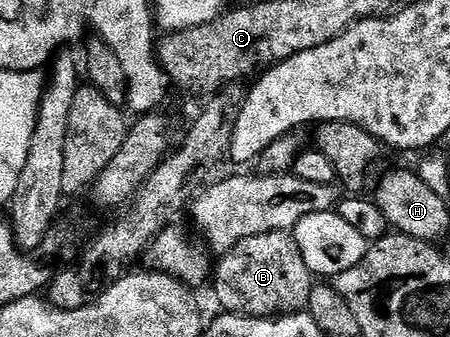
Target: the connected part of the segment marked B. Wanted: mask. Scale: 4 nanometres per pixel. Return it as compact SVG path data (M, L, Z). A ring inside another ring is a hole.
M292 232L254 234L254 238L246 238L229 252L223 253L219 260L220 265L214 268L216 300L224 307L221 309L225 313L275 318L294 316L307 309L314 277L298 250Z

